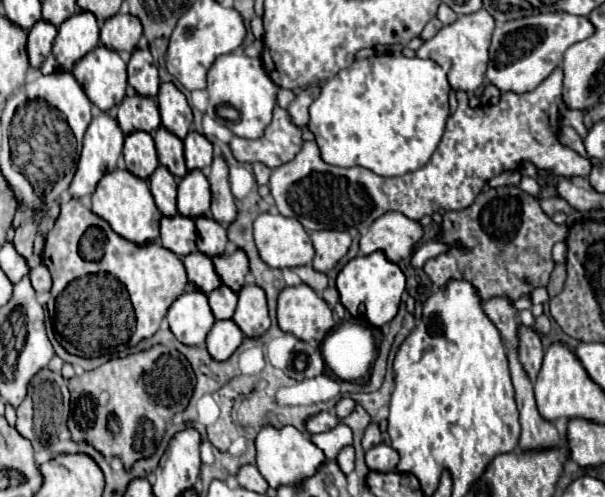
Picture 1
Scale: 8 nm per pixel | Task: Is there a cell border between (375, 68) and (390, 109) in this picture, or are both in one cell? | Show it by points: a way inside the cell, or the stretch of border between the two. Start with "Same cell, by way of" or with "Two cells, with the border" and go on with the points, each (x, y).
Same cell, by way of (390, 89)

